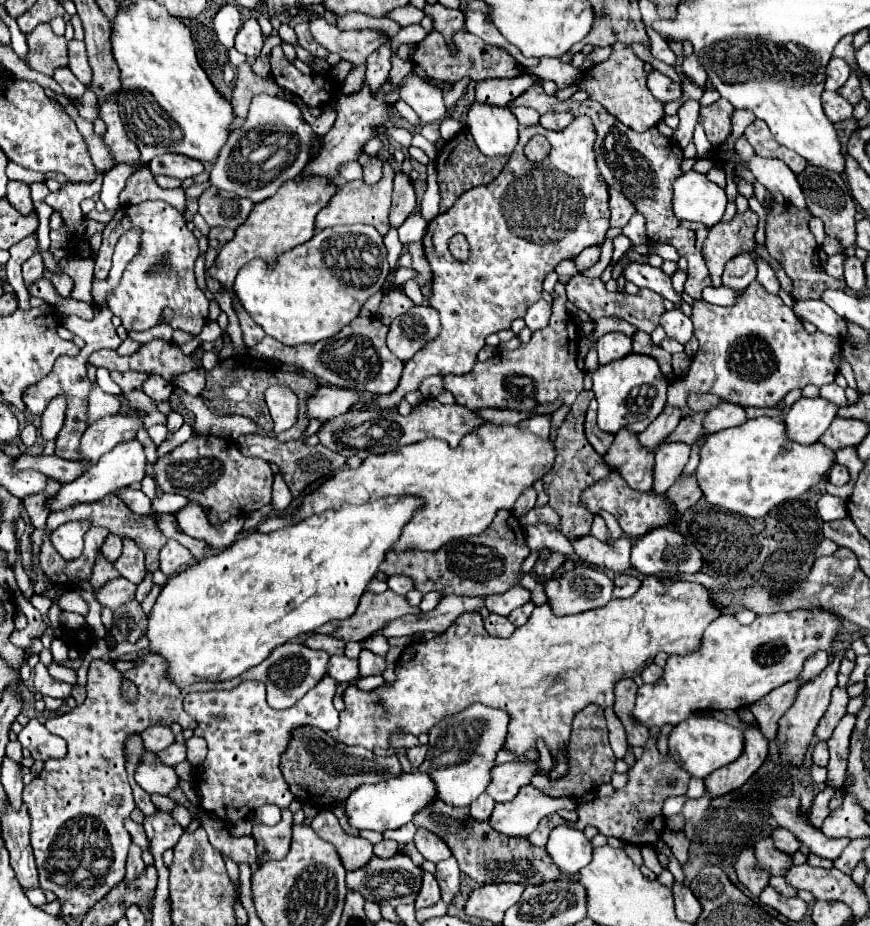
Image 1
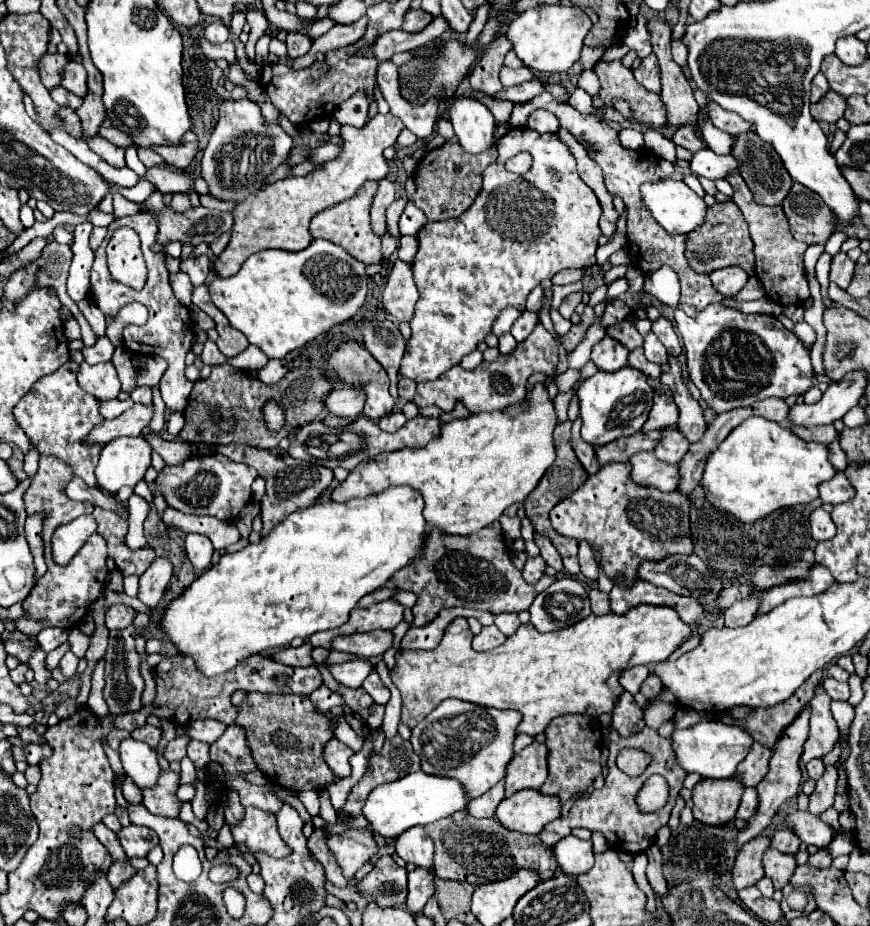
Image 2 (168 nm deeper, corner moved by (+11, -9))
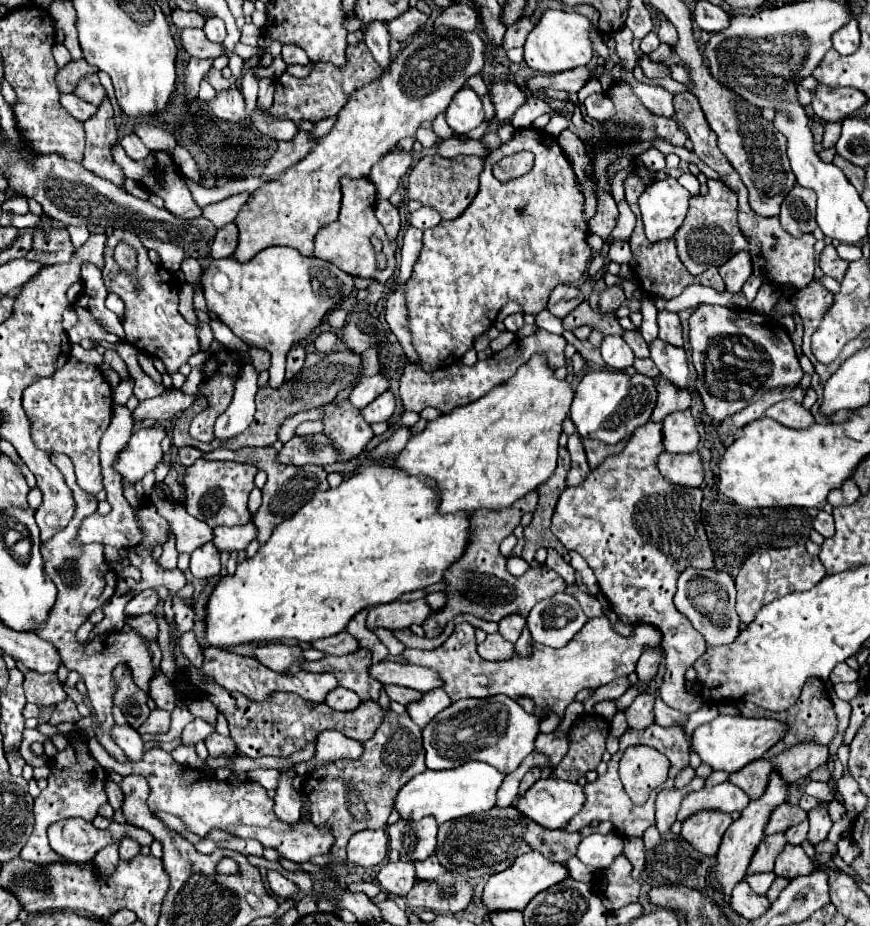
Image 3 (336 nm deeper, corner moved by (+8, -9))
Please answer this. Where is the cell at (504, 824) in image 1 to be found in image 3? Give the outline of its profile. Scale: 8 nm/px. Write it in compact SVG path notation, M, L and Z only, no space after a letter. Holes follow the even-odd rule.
M540 779L518 797L516 809L544 829L562 829L582 809L582 803L584 791L578 783Z

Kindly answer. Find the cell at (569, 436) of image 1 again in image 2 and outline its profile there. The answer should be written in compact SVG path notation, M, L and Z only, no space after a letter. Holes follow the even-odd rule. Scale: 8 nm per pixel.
M571 421L559 423L559 425L555 427L555 447L557 447L557 459L555 459L553 467L551 467L551 469L547 469L547 473L543 475L543 479L539 481L539 485L533 489L533 493L529 493L529 497L525 499L525 513L527 513L527 517L531 519L535 533L539 533L539 535L545 535L545 533L547 533L547 537L549 537L549 539L551 539L551 543L557 547L557 551L559 551L559 555L561 555L561 557L575 555L575 553L577 553L577 541L569 541L567 537L561 537L559 533L555 533L555 531L553 531L553 527L549 525L549 517L547 517L547 513L545 513L545 511L551 511L551 509L553 509L559 501L563 501L563 499L565 499L565 497L569 497L573 491L577 491L577 489L583 485L583 481L589 477L589 475L585 473L585 469L581 467L581 463L577 461L577 457L575 457L573 449L571 449L569 429L571 429Z

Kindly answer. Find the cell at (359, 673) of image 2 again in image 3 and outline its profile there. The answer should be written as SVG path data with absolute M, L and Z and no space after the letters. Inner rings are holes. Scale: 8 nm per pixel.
M380 661L380 663L372 665L370 673L382 685L394 683L394 685L416 689L420 693L436 689L436 687L442 685L440 675L436 671L426 669L426 667L406 665L406 663L400 663L400 661Z

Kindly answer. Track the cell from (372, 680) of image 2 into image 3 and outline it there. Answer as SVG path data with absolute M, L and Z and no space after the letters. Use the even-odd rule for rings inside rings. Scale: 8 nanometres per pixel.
M386 685L384 691L386 691L386 695L390 697L390 701L398 701L398 703L402 703L402 705L408 705L410 701L420 699L420 693L418 693L418 691L408 689L408 687L400 687L400 685Z

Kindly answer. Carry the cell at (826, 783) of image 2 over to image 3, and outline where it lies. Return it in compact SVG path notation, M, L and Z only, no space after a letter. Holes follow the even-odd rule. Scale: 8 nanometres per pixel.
M820 801L810 813L808 813L808 821L810 821L810 831L808 831L808 841L812 845L820 843L826 839L830 827L832 827L832 819L828 815L828 805L826 801Z

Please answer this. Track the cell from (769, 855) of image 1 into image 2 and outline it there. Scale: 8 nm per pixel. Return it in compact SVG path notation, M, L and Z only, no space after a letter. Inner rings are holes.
M767 849L763 857L763 867L765 867L765 875L773 881L775 889L781 889L783 885L789 883L791 875L795 873L797 861L795 855L787 855L777 849Z

